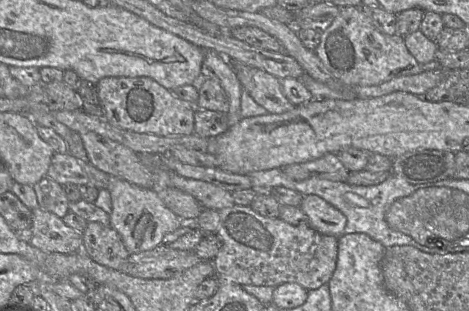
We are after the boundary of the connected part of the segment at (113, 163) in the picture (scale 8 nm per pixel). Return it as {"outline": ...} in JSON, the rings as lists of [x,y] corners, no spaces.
{"outline":[[[94,132],[78,134],[92,166],[142,188],[152,189],[156,185],[151,171],[133,150]]]}

